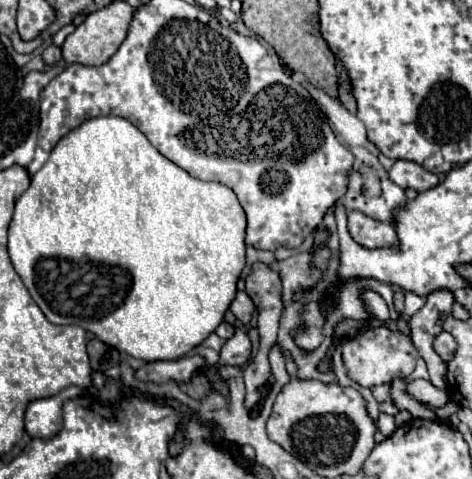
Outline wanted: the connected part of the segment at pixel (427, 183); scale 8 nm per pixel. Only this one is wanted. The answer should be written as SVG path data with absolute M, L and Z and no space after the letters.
M396 161L390 169L390 179L400 185L402 189L410 187L410 189L416 189L418 193L422 191L428 191L432 187L438 185L438 177L430 171L426 171L420 163L416 161Z

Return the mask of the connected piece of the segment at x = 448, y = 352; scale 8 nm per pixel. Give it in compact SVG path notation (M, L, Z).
M442 331L442 333L436 337L436 341L434 341L434 349L436 349L436 353L442 357L442 361L448 363L448 361L454 357L456 341L454 341L454 337L452 337L450 333Z

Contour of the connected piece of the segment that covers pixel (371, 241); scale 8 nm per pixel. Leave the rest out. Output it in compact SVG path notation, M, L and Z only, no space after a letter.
M348 211L348 231L352 239L368 249L398 245L396 229L392 223L382 223L372 217L364 217L360 211Z

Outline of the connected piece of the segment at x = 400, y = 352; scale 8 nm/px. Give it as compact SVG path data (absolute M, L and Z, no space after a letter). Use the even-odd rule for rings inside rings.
M386 327L368 329L354 339L342 342L342 360L346 365L348 375L360 383L362 387L376 387L382 383L390 383L392 379L404 379L414 371L418 357L418 349L412 345L412 339L408 335L390 331Z

